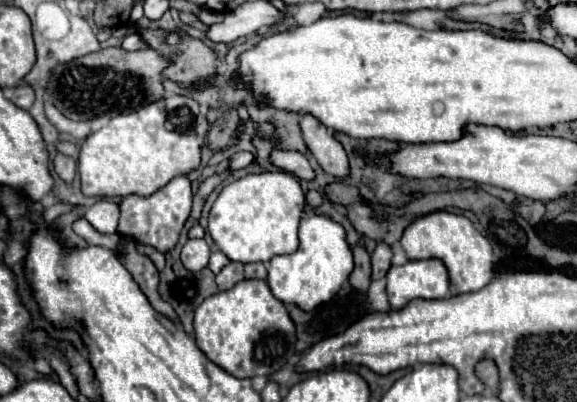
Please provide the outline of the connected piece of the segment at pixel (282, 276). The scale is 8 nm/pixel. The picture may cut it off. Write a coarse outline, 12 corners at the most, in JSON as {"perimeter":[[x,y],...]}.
{"perimeter":[[314,214],[268,262],[284,304],[314,310],[354,270],[344,228]]}

